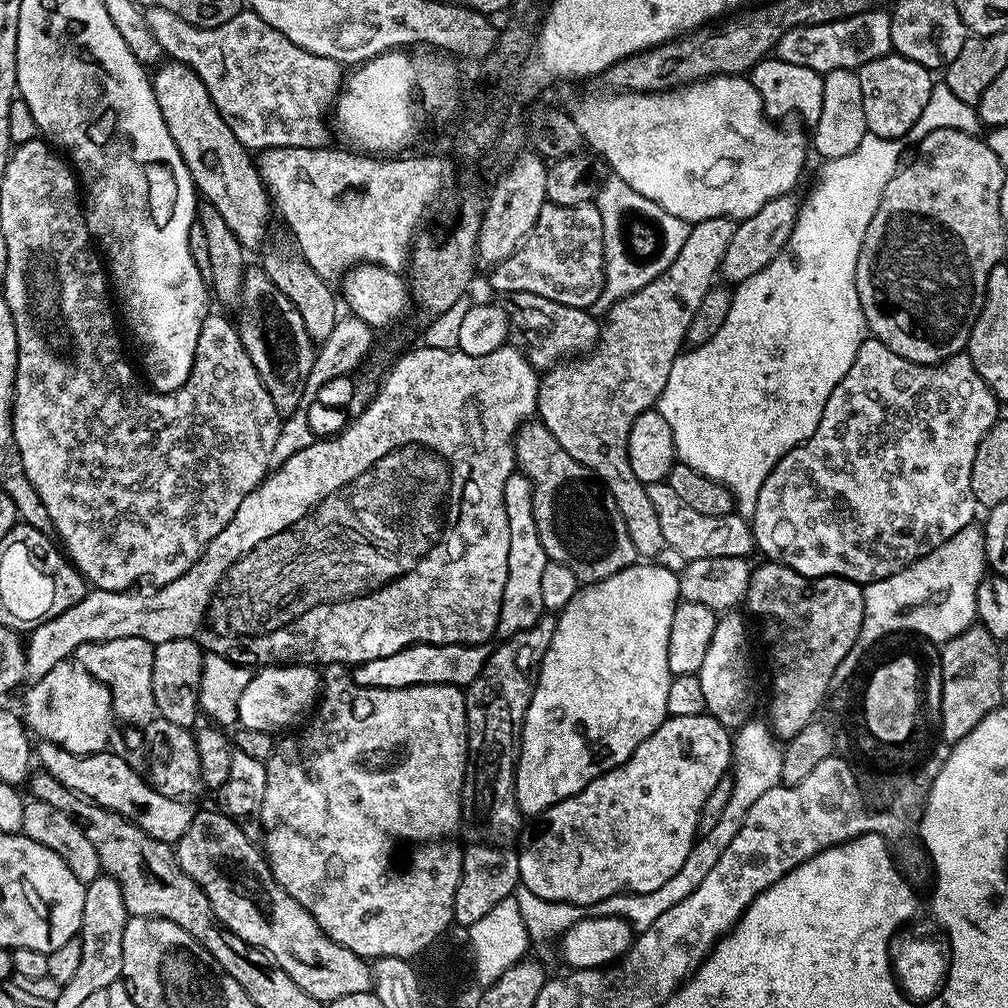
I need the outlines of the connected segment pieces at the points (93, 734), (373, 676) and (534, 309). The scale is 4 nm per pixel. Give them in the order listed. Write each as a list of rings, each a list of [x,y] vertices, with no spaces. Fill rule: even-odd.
[[[76,659],[58,662],[54,670],[46,670],[42,678],[27,685],[22,719],[29,733],[40,735],[41,741],[57,744],[75,756],[89,756],[105,751],[114,733],[111,690],[91,676]]]
[[[411,644],[408,648],[398,650],[398,654],[390,654],[386,658],[374,658],[370,662],[362,662],[361,664],[355,665],[351,669],[350,675],[358,686],[366,686],[367,688],[409,688],[415,684],[454,684],[457,686],[467,686],[474,682],[474,678],[480,676],[480,671],[485,662],[488,661],[489,649],[482,644]]]
[[[510,292],[503,297],[502,307],[508,316],[508,327],[511,335],[516,340],[528,361],[537,370],[547,370],[563,361],[571,352],[583,353],[595,345],[601,330],[597,317],[587,308],[575,308],[566,306],[562,302],[554,302],[550,298],[542,298],[542,294],[530,294],[529,292]]]

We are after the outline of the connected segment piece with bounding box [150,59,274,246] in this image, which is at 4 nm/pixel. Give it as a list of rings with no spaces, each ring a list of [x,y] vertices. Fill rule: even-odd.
[[[169,59],[151,73],[150,79],[156,90],[158,110],[162,110],[162,118],[172,130],[174,146],[178,146],[182,162],[190,170],[197,193],[219,208],[241,242],[263,245],[269,235],[268,219],[274,216],[273,203],[261,181],[259,167],[254,166],[253,153],[234,138],[234,130],[226,126],[222,114],[213,106],[210,90],[204,88],[202,78],[185,64]]]

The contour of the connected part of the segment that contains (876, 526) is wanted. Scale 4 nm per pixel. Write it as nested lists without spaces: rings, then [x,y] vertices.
[[[865,339],[864,345],[858,350],[850,370],[846,370],[846,378],[834,386],[834,394],[826,402],[826,410],[822,410],[822,418],[810,434],[810,438],[794,446],[774,466],[774,470],[762,482],[762,490],[758,490],[758,498],[754,506],[754,514],[750,517],[752,539],[755,547],[765,552],[769,561],[785,564],[803,576],[841,576],[853,580],[855,584],[872,584],[882,578],[890,578],[890,574],[898,574],[915,560],[921,560],[930,554],[942,542],[946,542],[958,530],[969,527],[978,511],[974,498],[974,490],[970,486],[970,470],[974,470],[974,454],[978,450],[978,442],[994,426],[1001,415],[1001,405],[996,395],[988,389],[986,382],[974,370],[974,362],[970,362],[967,354],[952,356],[940,364],[915,364],[890,350],[881,340]]]

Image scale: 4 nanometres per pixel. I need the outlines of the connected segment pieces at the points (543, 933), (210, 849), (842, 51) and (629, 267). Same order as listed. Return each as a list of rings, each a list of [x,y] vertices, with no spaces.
[[[750,718],[745,724],[741,724],[735,729],[732,736],[732,762],[730,765],[730,775],[732,777],[732,789],[730,790],[730,802],[726,805],[726,810],[722,818],[715,824],[714,830],[710,834],[700,836],[696,843],[692,845],[690,854],[686,854],[686,862],[674,878],[669,878],[658,886],[658,890],[653,892],[623,892],[619,896],[611,896],[602,902],[593,904],[567,904],[566,902],[550,902],[546,898],[538,898],[538,894],[533,894],[529,888],[517,887],[514,895],[518,902],[519,913],[528,931],[529,941],[552,940],[563,936],[566,930],[570,930],[578,922],[589,920],[590,918],[606,918],[607,916],[621,916],[623,920],[632,928],[633,933],[645,932],[650,926],[654,926],[654,921],[662,918],[670,906],[678,906],[698,886],[702,886],[702,878],[714,870],[718,863],[718,858],[722,858],[722,853],[726,851],[726,846],[734,842],[734,834],[742,830],[742,822],[746,822],[746,814],[750,814],[750,806],[766,794],[766,790],[774,790],[782,778],[782,754],[784,744],[778,739],[772,730],[772,725],[767,719]]]
[[[200,810],[174,847],[181,870],[194,878],[206,898],[210,898],[212,913],[221,926],[242,938],[242,942],[265,952],[277,966],[286,970],[286,974],[290,974],[290,978],[294,978],[294,982],[298,982],[298,986],[302,986],[302,990],[306,990],[306,994],[310,994],[310,998],[327,1002],[346,998],[346,994],[373,991],[371,963],[365,957],[354,954],[354,950],[346,950],[346,946],[334,942],[320,929],[314,917],[278,886],[263,851],[254,845],[254,840],[243,832],[235,820],[224,816],[219,810]]]
[[[880,11],[863,12],[845,20],[831,20],[822,26],[790,30],[777,42],[775,59],[794,62],[794,66],[810,66],[810,70],[821,74],[843,68],[858,70],[866,62],[874,62],[893,51],[890,38],[892,17],[887,11]]]
[[[609,175],[607,179],[594,198],[602,214],[604,244],[604,288],[591,307],[598,316],[605,315],[622,297],[637,292],[646,286],[646,282],[658,278],[658,274],[678,258],[678,250],[682,250],[682,242],[686,242],[690,227],[688,221],[667,214],[662,206],[643,198],[622,178]]]

